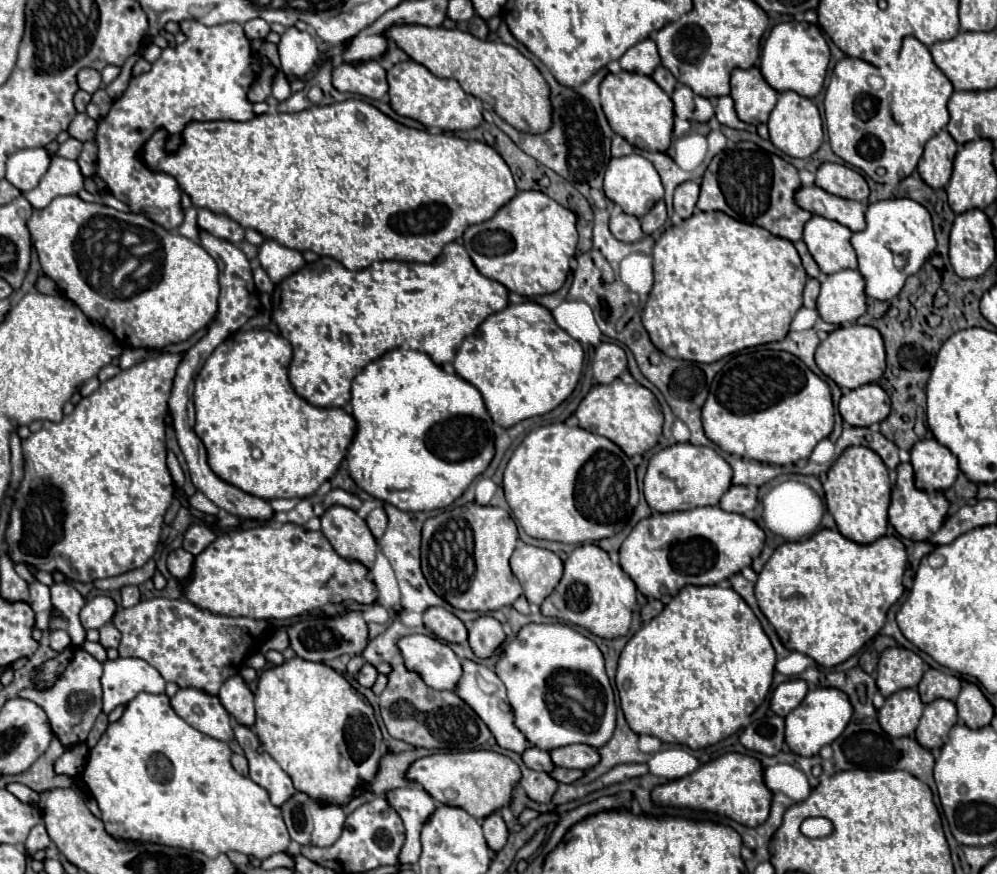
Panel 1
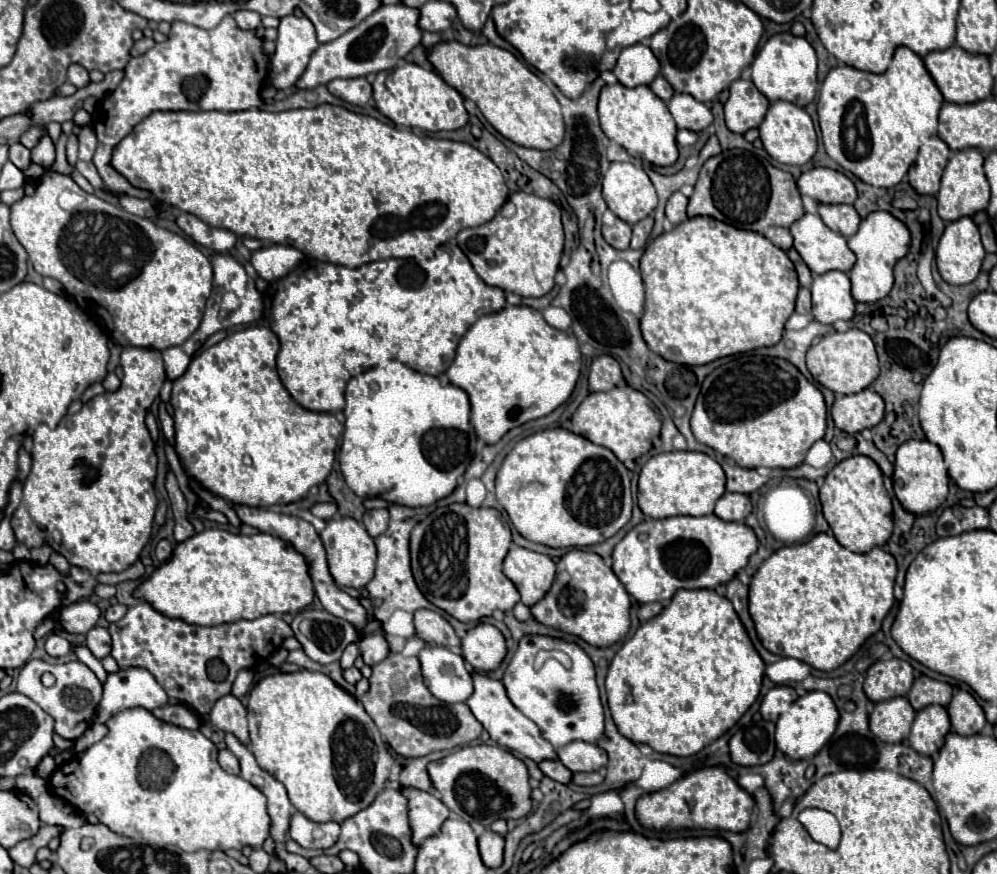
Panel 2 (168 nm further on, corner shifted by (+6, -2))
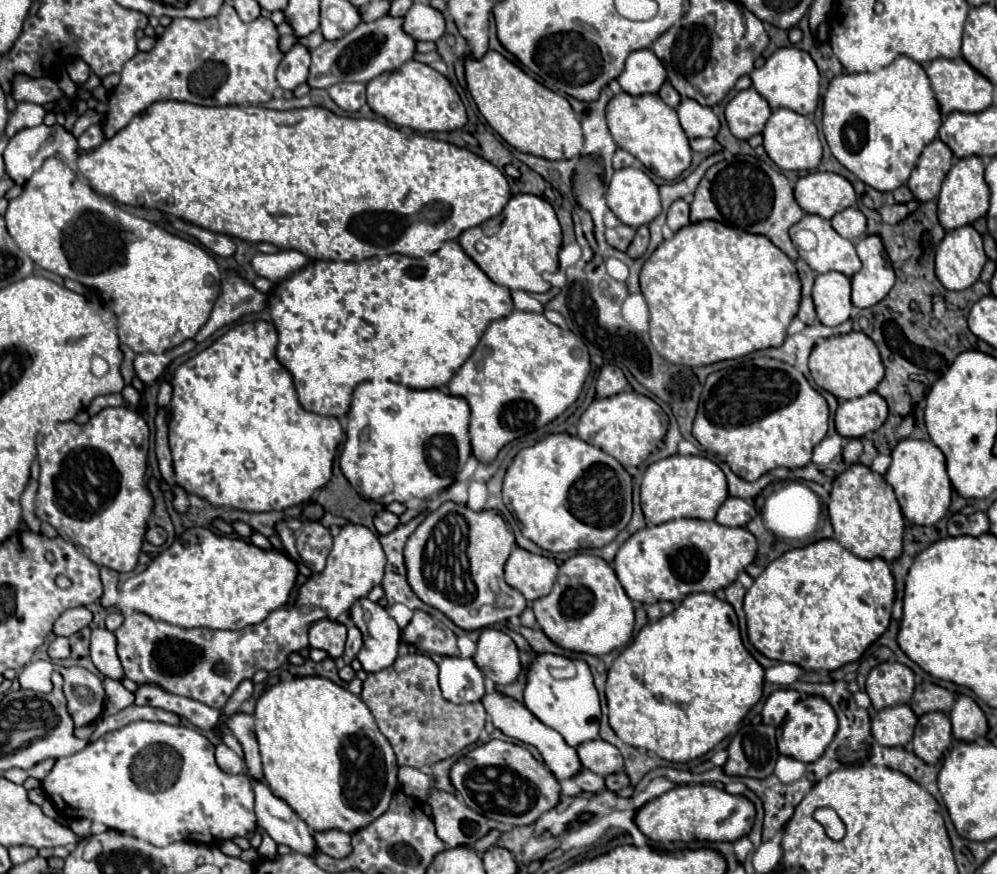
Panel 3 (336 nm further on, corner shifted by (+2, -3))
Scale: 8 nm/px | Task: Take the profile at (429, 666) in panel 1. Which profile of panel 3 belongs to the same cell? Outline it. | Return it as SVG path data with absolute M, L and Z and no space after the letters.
M445 656L439 662L439 670L439 686L449 702L469 704L485 696L483 674L471 658Z

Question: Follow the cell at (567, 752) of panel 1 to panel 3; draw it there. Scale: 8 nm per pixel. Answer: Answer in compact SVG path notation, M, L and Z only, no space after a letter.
M601 738L583 742L581 746L577 746L577 752L579 752L583 768L587 768L595 774L609 776L623 768L621 752L613 744L601 740Z

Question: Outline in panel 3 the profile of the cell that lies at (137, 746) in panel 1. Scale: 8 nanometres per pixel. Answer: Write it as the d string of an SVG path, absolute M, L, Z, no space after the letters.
M131 722L125 728L107 732L83 750L57 758L41 788L63 818L89 818L111 830L131 834L155 846L167 846L177 840L199 844L221 844L235 836L247 836L257 830L253 810L253 788L247 774L227 776L215 764L215 746L197 730L161 722Z

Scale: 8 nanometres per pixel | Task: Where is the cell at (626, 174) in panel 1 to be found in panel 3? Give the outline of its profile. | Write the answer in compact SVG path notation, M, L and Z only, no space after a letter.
M621 168L607 188L607 206L627 226L649 224L661 212L659 190L653 180L637 168Z

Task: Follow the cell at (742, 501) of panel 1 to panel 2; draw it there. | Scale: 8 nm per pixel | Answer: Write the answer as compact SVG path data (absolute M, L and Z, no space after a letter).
M723 493L715 505L715 515L723 521L745 521L751 513L751 501L743 493Z

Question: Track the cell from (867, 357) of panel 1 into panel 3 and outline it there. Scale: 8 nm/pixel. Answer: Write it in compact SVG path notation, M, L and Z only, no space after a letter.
M849 332L841 336L831 336L823 342L819 342L811 356L809 356L809 370L813 376L813 382L831 392L835 398L851 400L861 398L877 388L877 384L883 380L883 362L879 356L879 350L875 348L873 340L863 332Z

